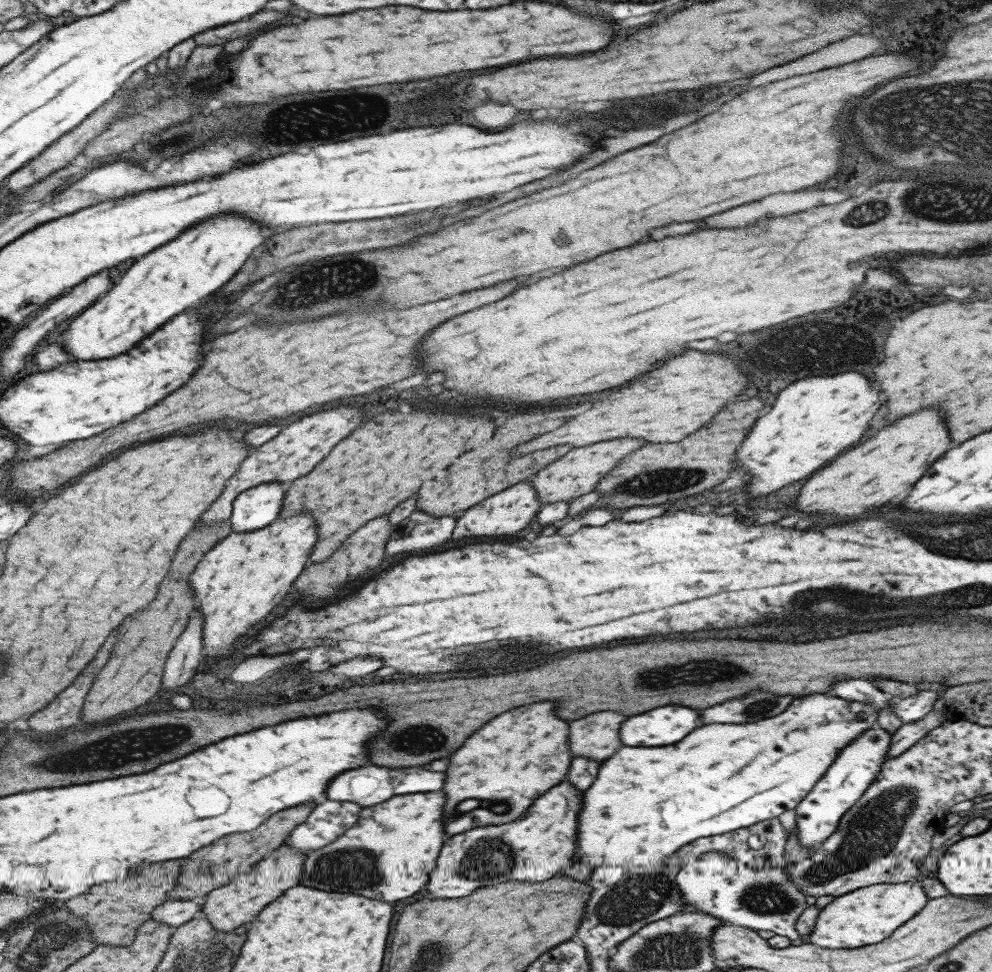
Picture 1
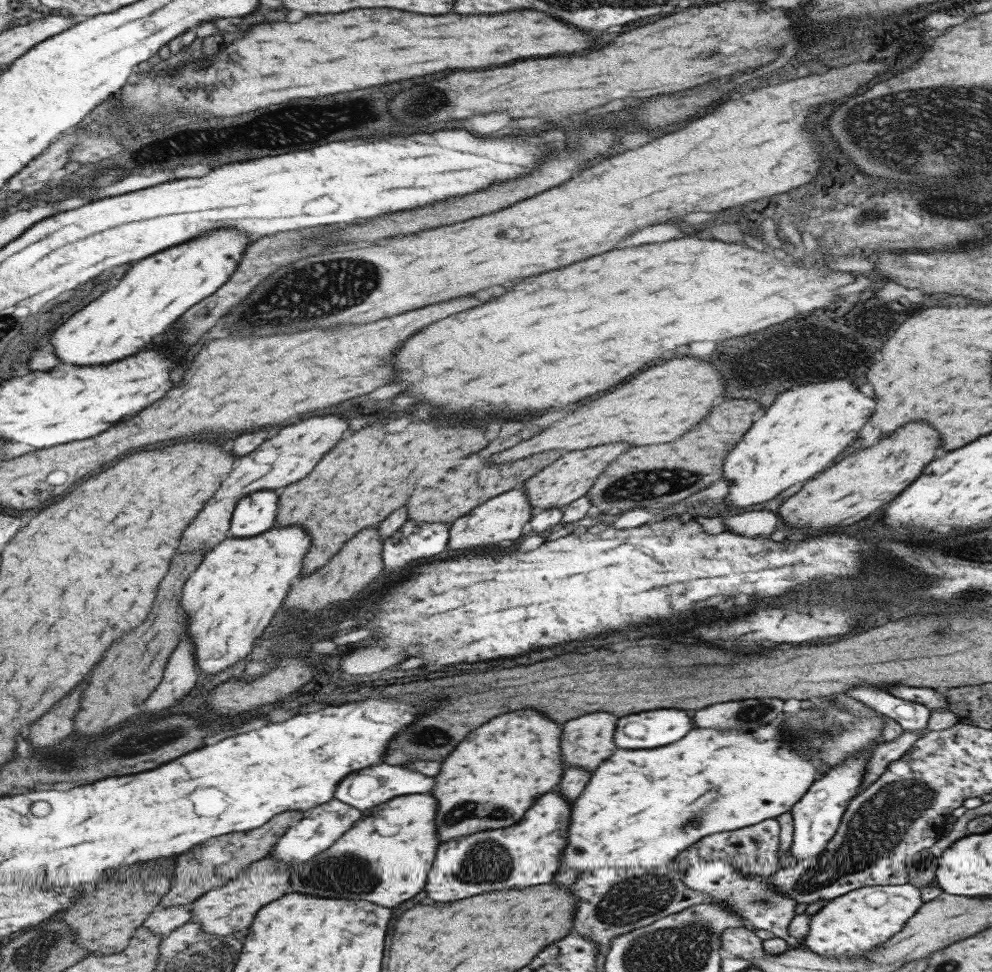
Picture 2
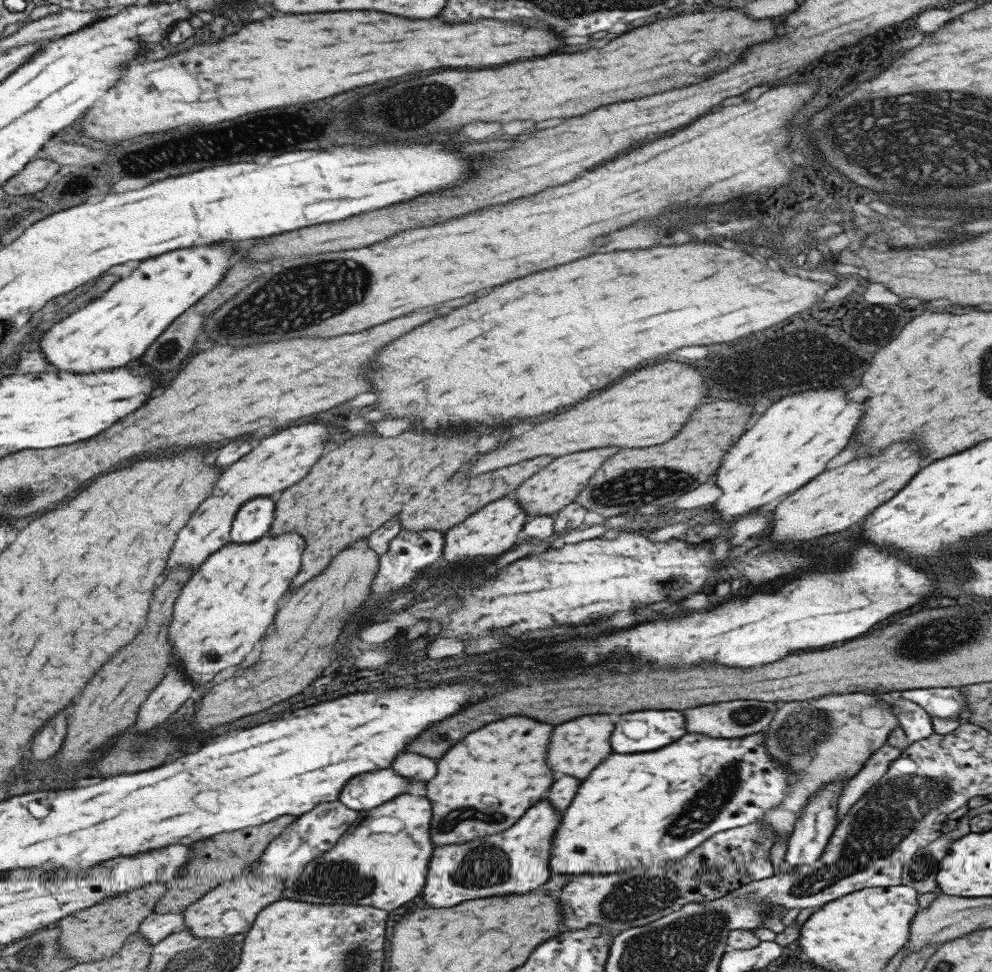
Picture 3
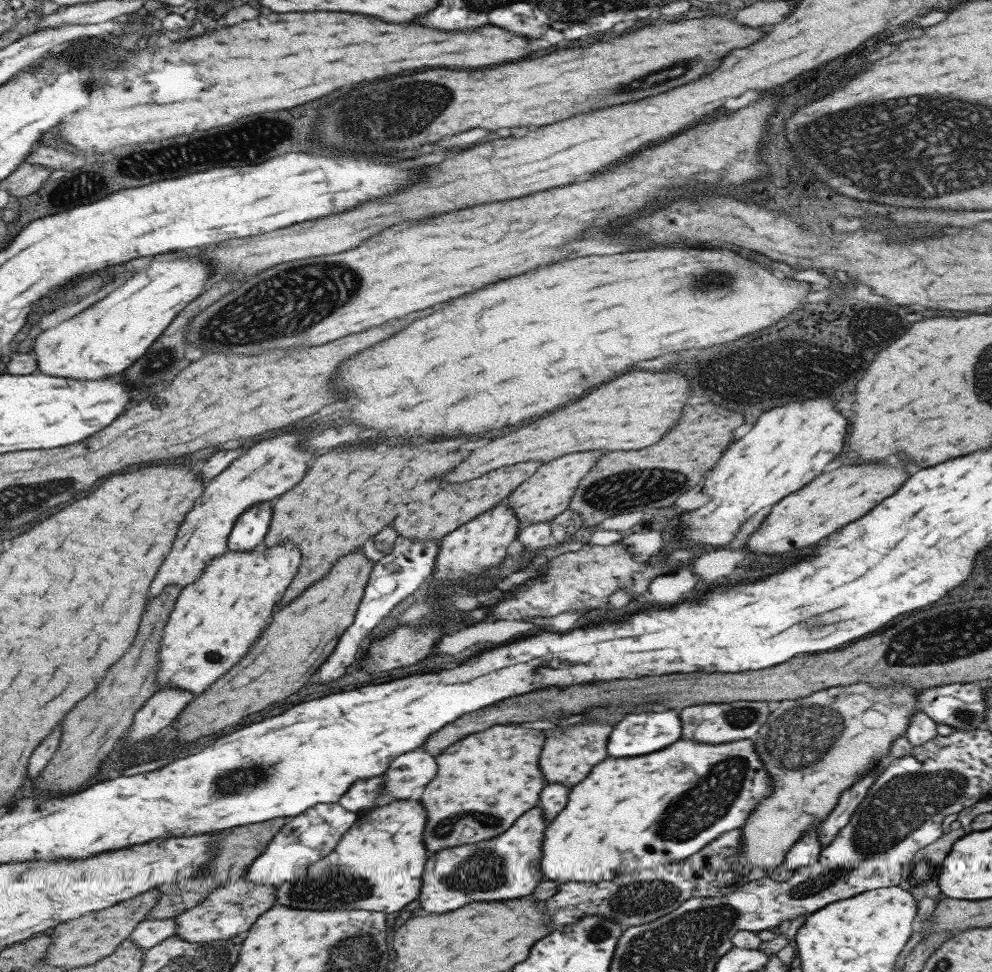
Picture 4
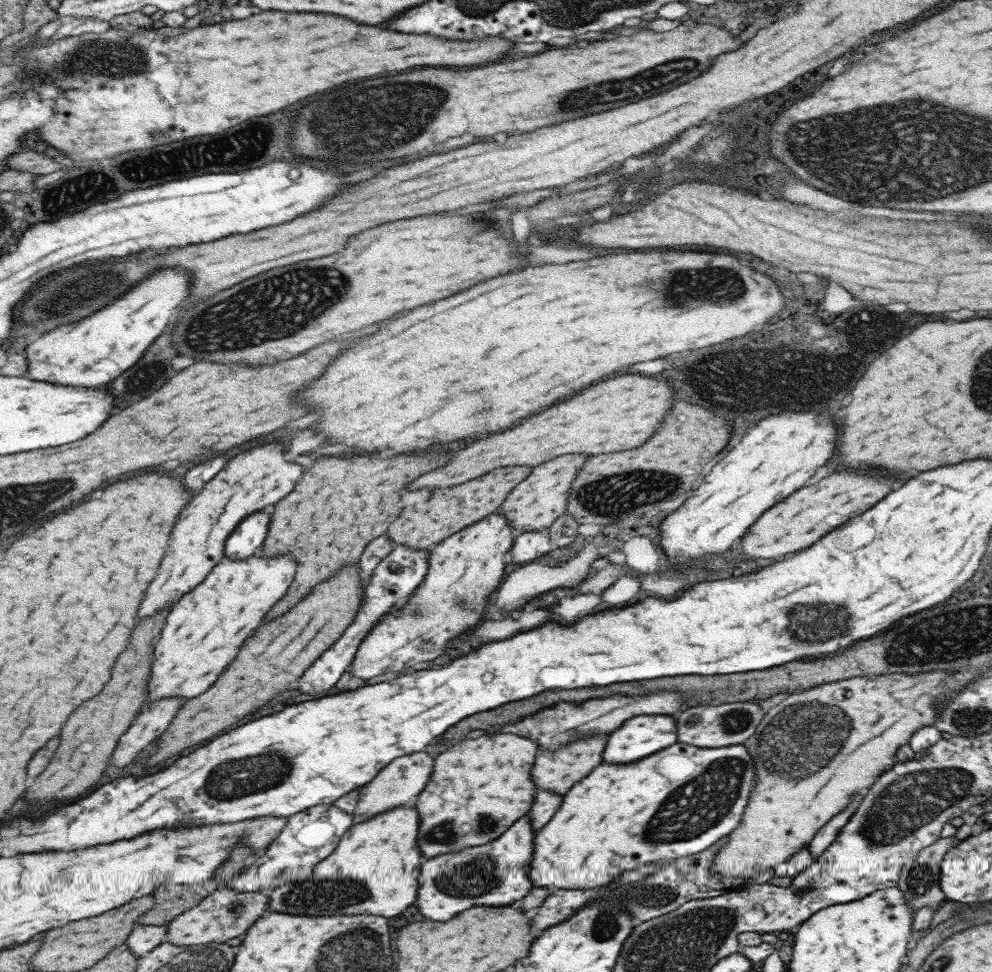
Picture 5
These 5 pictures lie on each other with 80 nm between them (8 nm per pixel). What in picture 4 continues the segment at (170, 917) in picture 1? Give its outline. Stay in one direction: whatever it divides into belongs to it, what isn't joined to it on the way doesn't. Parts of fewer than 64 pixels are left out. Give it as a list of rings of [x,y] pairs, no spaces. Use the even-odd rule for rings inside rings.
[[[174,917],[161,920],[143,919],[131,931],[129,939],[135,943],[135,946],[146,951],[148,948],[159,944],[159,942],[174,934],[176,934]]]

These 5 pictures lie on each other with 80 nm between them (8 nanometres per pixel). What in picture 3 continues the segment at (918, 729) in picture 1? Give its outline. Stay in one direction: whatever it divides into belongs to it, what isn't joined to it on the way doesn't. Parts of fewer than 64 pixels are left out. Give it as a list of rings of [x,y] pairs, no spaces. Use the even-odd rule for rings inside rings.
[[[888,744],[880,746],[869,756],[861,768],[844,784],[840,792],[835,813],[836,826],[843,815],[847,814],[851,805],[885,774],[889,762],[900,756],[902,756],[900,750]]]

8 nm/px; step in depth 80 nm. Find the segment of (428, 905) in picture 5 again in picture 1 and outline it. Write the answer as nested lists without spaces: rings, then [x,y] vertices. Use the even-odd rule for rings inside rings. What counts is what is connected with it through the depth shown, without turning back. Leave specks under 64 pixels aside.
[[[559,782],[539,796],[527,814],[499,826],[477,826],[443,842],[436,858],[435,870],[427,881],[429,898],[461,898],[479,886],[491,886],[507,880],[541,882],[571,866],[574,856],[577,812],[581,808],[581,792],[567,782]]]

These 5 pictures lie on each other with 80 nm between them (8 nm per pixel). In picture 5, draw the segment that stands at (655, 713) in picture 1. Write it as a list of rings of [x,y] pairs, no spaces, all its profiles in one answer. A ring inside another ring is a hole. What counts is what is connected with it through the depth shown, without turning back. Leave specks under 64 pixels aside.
[[[635,716],[607,736],[603,762],[635,762],[673,744],[675,738],[675,720],[671,716]]]

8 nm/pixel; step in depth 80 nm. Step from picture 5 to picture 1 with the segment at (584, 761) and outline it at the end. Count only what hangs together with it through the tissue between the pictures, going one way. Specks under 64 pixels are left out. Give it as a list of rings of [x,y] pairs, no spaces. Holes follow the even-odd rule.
[[[597,712],[569,724],[569,750],[573,756],[587,756],[597,762],[609,758],[619,746],[619,724],[623,714]]]

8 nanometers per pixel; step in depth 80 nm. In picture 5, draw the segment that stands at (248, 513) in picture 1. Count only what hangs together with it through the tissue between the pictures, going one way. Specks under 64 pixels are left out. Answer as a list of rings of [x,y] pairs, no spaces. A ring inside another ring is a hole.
[[[262,510],[239,521],[224,542],[224,556],[230,559],[249,558],[264,541],[269,519]]]

